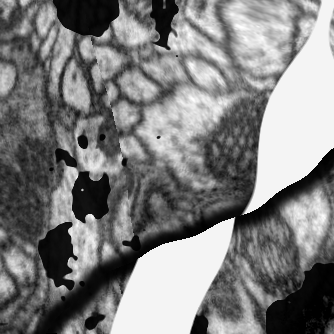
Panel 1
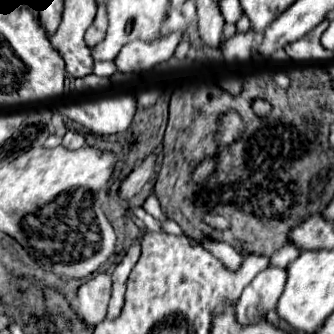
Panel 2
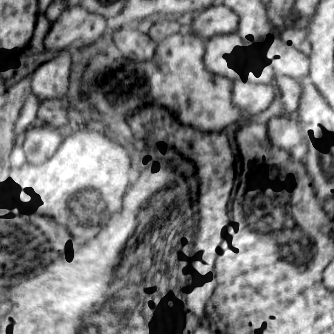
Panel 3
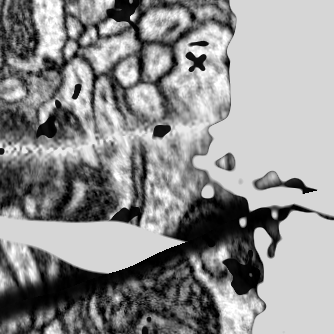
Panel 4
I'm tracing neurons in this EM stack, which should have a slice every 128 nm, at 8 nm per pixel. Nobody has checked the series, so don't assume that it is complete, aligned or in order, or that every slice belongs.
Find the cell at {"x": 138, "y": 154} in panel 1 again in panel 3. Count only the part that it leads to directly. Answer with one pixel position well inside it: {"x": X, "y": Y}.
{"x": 254, "y": 99}

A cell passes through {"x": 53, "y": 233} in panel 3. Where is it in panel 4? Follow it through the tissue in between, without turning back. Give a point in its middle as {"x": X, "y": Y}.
{"x": 214, "y": 259}

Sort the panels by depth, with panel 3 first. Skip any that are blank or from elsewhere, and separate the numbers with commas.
3, 4, 1, 2

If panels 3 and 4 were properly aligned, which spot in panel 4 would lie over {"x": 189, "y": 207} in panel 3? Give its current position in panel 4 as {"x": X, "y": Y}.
{"x": 178, "y": 219}

